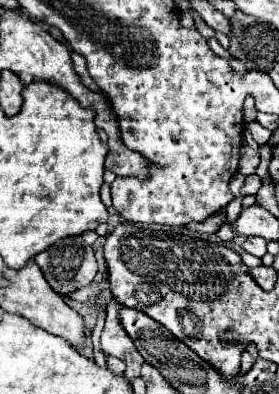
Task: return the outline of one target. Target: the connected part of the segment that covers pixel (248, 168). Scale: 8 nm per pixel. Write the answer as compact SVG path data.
M242 147L240 149L240 163L238 163L238 173L242 173L244 177L254 175L256 169L260 165L260 155L256 149L252 147Z

